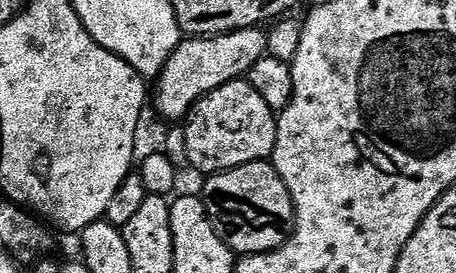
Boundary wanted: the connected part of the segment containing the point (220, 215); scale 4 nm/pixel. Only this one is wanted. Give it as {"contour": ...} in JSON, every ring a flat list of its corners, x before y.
{"contour":[[268,160,252,161,234,169,225,169,214,173,208,178,205,190,199,193,200,199,207,207,207,215,211,219,211,227,233,249,234,254,248,255,251,253,270,253,273,249,282,249,293,234,293,226,297,220,293,210,293,200,275,167]]}

